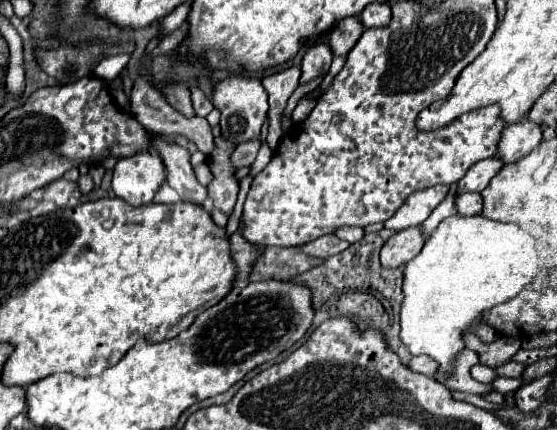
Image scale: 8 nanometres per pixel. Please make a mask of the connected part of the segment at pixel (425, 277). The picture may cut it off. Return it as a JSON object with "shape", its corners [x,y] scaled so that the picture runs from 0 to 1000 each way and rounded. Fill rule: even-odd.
{"shape":[[[813,500],[781,533],[774,556],[759,570],[756,588],[727,616],[724,644],[727,695],[720,709],[716,784],[741,826],[763,821],[788,840],[788,858],[806,863],[810,840],[835,807],[828,774],[838,770],[846,751],[860,747],[867,723],[914,700],[921,686],[928,686],[950,663],[950,649],[961,644],[961,635],[946,635],[946,537],[928,528],[925,519],[885,514],[867,500],[835,509]]]}

